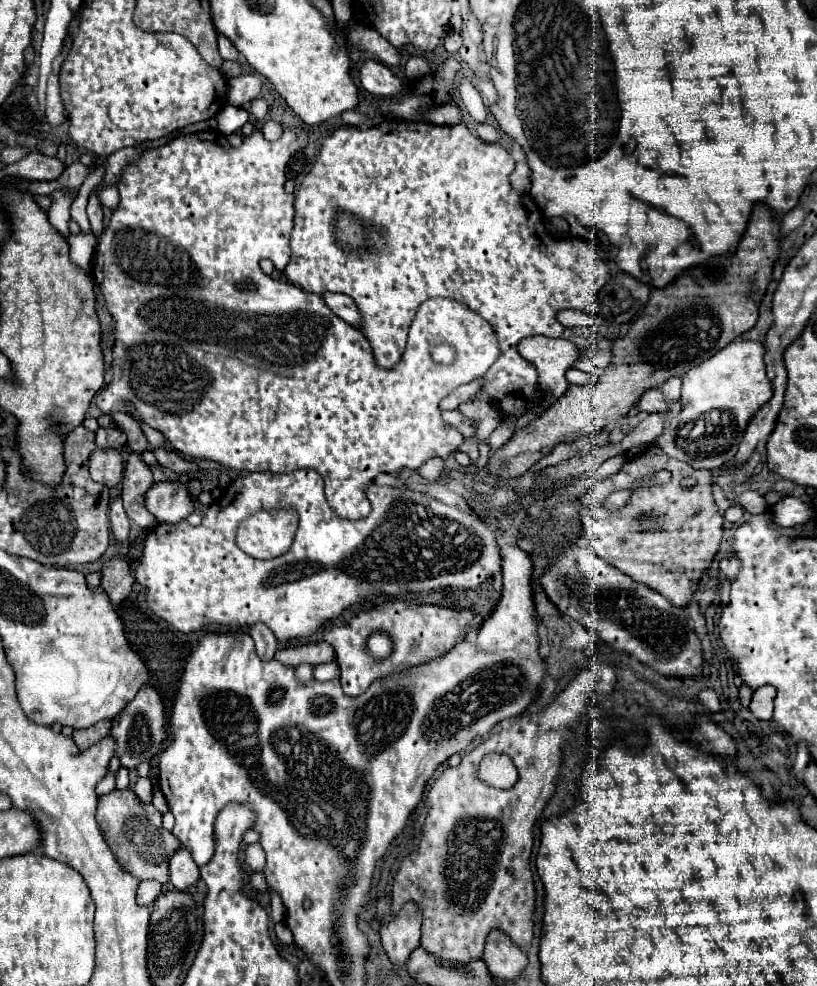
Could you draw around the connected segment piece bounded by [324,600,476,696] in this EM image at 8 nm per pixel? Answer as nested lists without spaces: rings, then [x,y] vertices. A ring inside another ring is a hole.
[[[388,600],[378,604],[378,608],[364,608],[352,616],[346,626],[334,626],[324,632],[324,640],[332,644],[336,652],[336,662],[340,668],[340,682],[346,696],[360,696],[374,680],[384,678],[392,672],[402,672],[430,660],[436,660],[450,652],[458,640],[464,638],[464,630],[472,626],[476,612],[470,608],[454,610],[436,604],[408,604],[404,600]],[[374,632],[386,632],[392,642],[392,654],[384,660],[372,658],[368,652],[368,636]]]

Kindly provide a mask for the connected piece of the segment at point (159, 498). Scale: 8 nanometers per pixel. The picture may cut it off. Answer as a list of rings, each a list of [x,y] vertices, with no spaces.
[[[182,482],[154,484],[146,492],[144,504],[158,522],[168,522],[168,524],[178,524],[194,512],[192,498]]]

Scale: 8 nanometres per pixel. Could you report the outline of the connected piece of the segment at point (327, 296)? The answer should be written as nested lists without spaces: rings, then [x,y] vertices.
[[[324,292],[322,298],[324,298],[324,302],[328,304],[328,308],[330,308],[336,316],[340,316],[344,322],[348,322],[348,324],[352,324],[352,326],[360,324],[360,314],[356,312],[356,304],[354,304],[354,300],[352,300],[350,296]]]

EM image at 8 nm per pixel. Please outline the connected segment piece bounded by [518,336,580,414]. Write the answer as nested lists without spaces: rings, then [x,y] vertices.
[[[530,336],[520,340],[518,352],[538,370],[538,384],[546,396],[544,402],[536,408],[536,414],[542,414],[558,396],[566,392],[568,382],[564,374],[574,366],[580,350],[574,342],[564,338]]]

